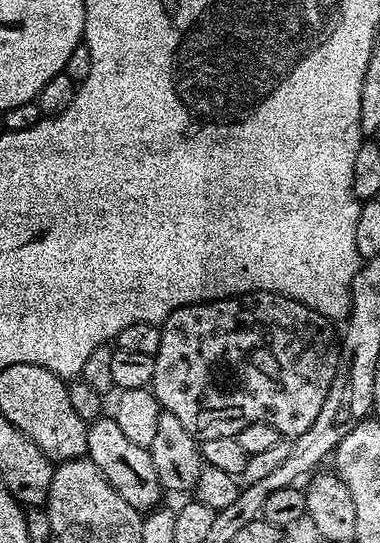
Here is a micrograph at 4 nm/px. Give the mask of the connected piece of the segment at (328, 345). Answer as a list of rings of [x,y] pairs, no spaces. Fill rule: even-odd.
[[[242,293],[239,297],[227,297],[221,301],[187,305],[174,310],[160,325],[160,342],[154,357],[154,375],[150,388],[158,399],[161,410],[176,416],[182,422],[182,427],[186,427],[186,431],[190,431],[200,441],[235,437],[238,431],[242,431],[242,427],[250,427],[250,423],[270,423],[270,427],[277,429],[285,438],[295,439],[314,424],[314,419],[318,419],[318,411],[322,411],[322,403],[326,403],[330,383],[336,378],[338,333],[332,329],[335,329],[333,322],[318,311],[277,293]]]

